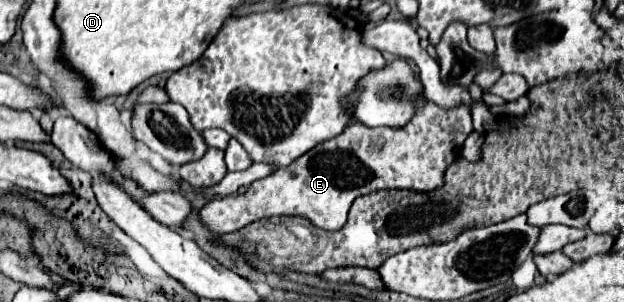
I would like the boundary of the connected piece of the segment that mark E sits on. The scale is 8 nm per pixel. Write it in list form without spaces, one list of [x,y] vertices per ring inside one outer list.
[[[424,97],[424,107],[404,127],[364,127],[362,123],[350,123],[338,137],[316,145],[288,167],[280,167],[272,175],[254,181],[244,195],[208,201],[198,215],[214,235],[238,231],[252,221],[274,215],[298,215],[320,229],[340,231],[352,201],[360,195],[380,189],[438,189],[446,167],[460,155],[458,151],[472,129],[468,107],[442,109]]]

